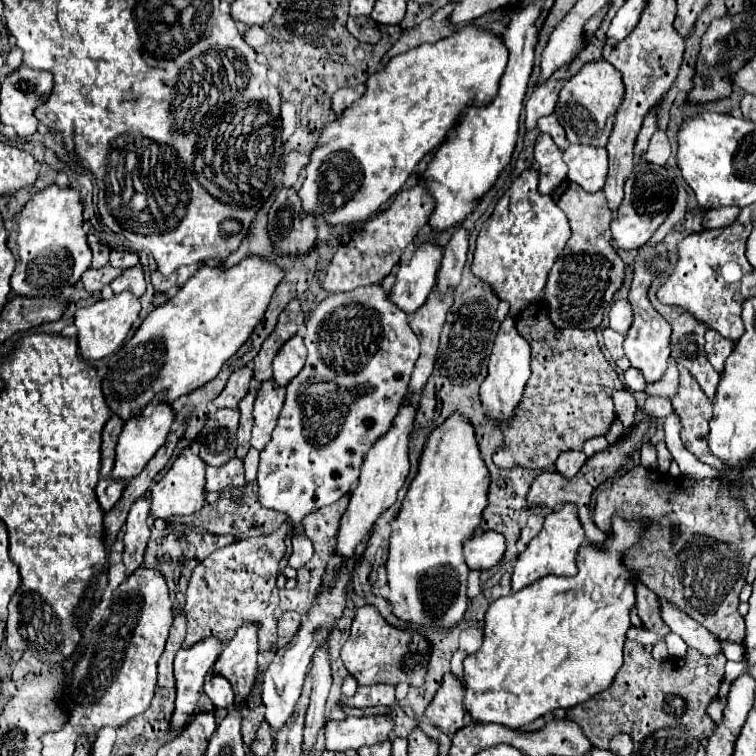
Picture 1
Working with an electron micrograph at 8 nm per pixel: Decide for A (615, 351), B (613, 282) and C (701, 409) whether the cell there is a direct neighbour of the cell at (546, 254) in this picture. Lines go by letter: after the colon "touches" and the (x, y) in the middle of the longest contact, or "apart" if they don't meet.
A: apart
B: touches (563, 246)
C: apart

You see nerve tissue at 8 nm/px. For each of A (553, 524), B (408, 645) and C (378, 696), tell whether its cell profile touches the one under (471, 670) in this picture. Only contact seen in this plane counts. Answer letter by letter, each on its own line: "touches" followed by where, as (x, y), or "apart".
A: touches (555, 575)
B: apart
C: apart

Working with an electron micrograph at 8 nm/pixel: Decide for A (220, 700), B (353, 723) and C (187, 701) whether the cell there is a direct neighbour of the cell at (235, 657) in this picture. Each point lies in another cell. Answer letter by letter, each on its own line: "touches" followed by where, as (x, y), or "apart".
A: touches (229, 683)
B: apart
C: touches (216, 659)

